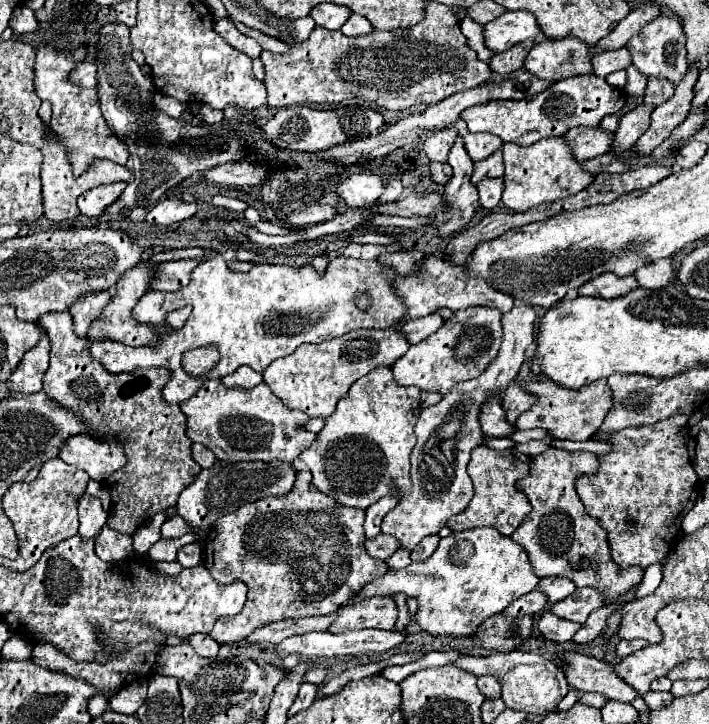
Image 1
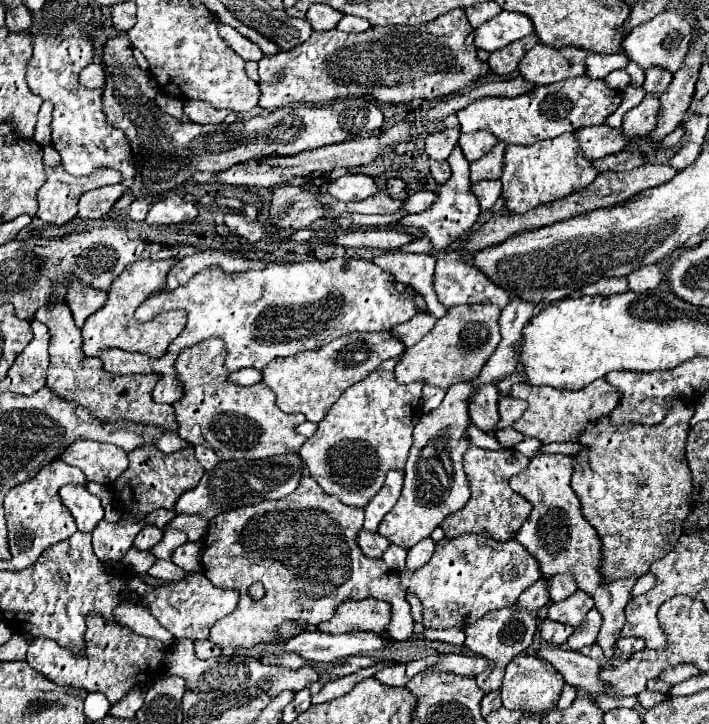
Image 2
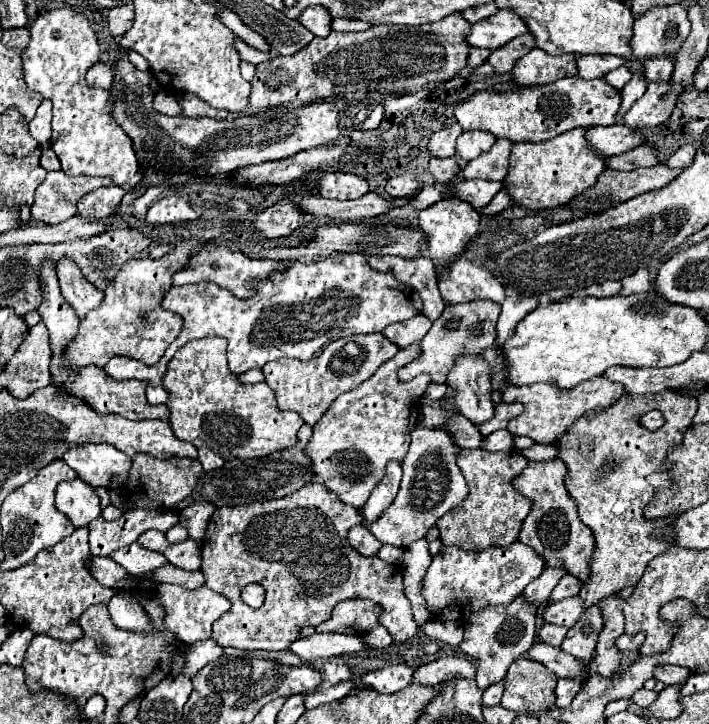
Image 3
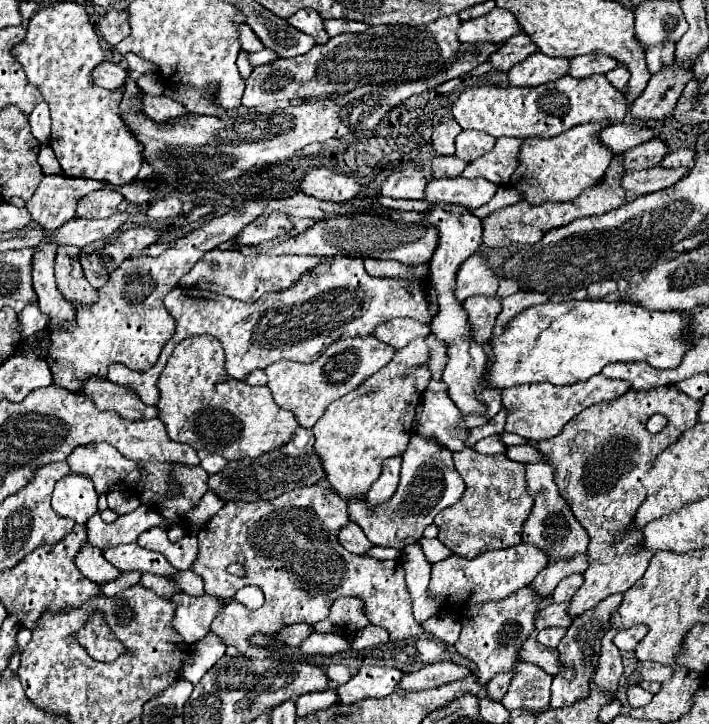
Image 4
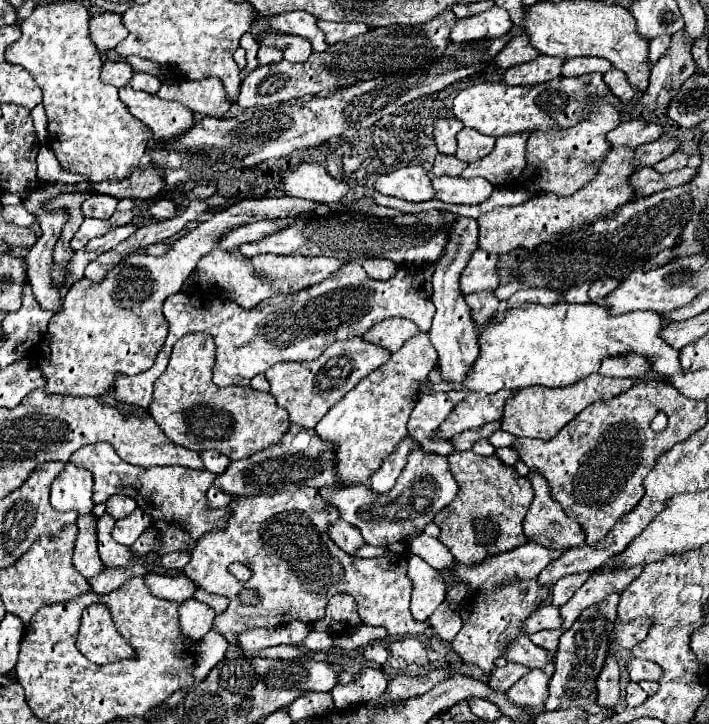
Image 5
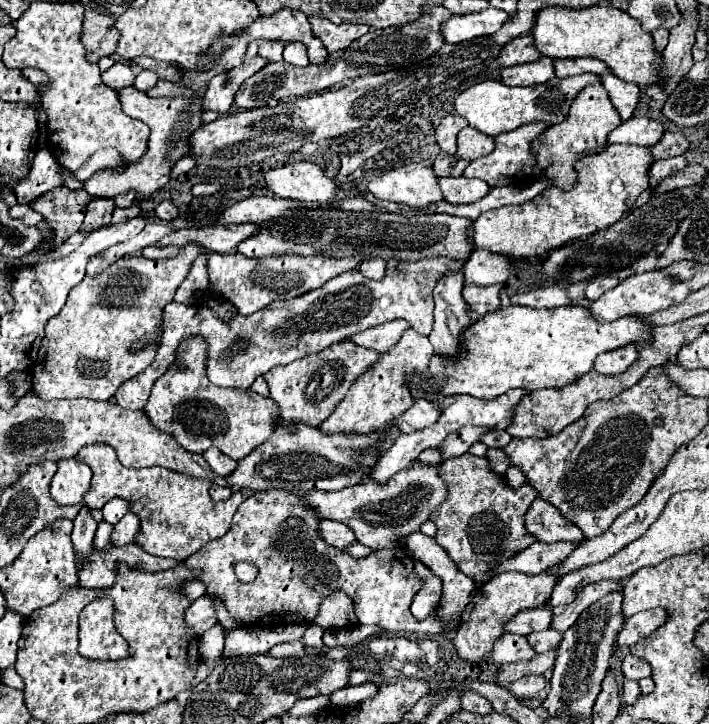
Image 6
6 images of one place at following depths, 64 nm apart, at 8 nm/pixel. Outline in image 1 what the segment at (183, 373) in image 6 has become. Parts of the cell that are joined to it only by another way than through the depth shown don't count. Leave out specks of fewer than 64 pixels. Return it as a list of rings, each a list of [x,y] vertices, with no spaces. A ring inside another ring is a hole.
[[[204,346],[188,350],[182,356],[184,372],[194,378],[204,378],[202,386],[186,402],[180,402],[180,410],[186,416],[186,436],[192,442],[208,446],[218,460],[286,460],[294,462],[298,454],[308,448],[316,434],[304,432],[300,426],[308,422],[308,416],[300,410],[288,410],[272,390],[262,382],[250,390],[246,388],[226,388],[220,380],[208,378],[210,368],[218,362],[218,348]]]

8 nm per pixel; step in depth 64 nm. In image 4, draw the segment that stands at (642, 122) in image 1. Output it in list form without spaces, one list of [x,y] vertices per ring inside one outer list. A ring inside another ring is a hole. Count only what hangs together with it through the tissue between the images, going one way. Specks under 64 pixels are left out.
[[[674,60],[670,66],[660,68],[660,72],[652,74],[646,90],[632,102],[630,114],[632,118],[648,118],[648,120],[662,120],[666,118],[676,100],[682,94],[682,88],[692,78],[692,68],[684,70],[678,60]]]

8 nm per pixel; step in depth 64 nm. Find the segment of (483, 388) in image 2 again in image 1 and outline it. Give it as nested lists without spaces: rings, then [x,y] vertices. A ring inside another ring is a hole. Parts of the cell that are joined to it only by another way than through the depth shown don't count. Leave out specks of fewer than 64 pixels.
[[[492,394],[484,402],[484,408],[480,408],[480,426],[486,436],[496,436],[496,438],[506,438],[514,430],[514,426],[508,424],[504,416],[498,394]]]

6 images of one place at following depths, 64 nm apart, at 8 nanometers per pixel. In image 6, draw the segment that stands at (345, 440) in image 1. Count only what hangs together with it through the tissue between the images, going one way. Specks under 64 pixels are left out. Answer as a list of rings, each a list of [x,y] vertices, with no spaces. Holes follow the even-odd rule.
[[[414,330],[404,332],[404,336],[396,342],[396,346],[392,346],[390,352],[380,354],[380,360],[376,362],[376,366],[368,368],[368,372],[362,372],[352,382],[352,388],[348,390],[346,398],[336,406],[332,416],[324,424],[320,424],[320,430],[326,434],[350,432],[350,430],[368,434],[372,430],[386,430],[388,432],[386,440],[380,444],[380,454],[384,454],[392,446],[392,442],[400,436],[398,428],[386,428],[386,426],[390,424],[390,420],[394,420],[396,416],[400,416],[404,410],[408,410],[414,404],[410,390],[406,386],[406,376],[408,372],[410,374],[424,372],[432,354],[434,354],[434,348],[426,336],[420,336]]]

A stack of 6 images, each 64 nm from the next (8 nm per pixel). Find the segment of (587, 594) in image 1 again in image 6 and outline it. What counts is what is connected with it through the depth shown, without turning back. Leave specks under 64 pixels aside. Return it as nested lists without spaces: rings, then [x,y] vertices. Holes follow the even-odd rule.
[[[530,608],[530,610],[518,612],[516,616],[512,616],[504,624],[504,632],[526,636],[526,634],[550,628],[550,620],[552,620],[552,610],[550,608]]]

